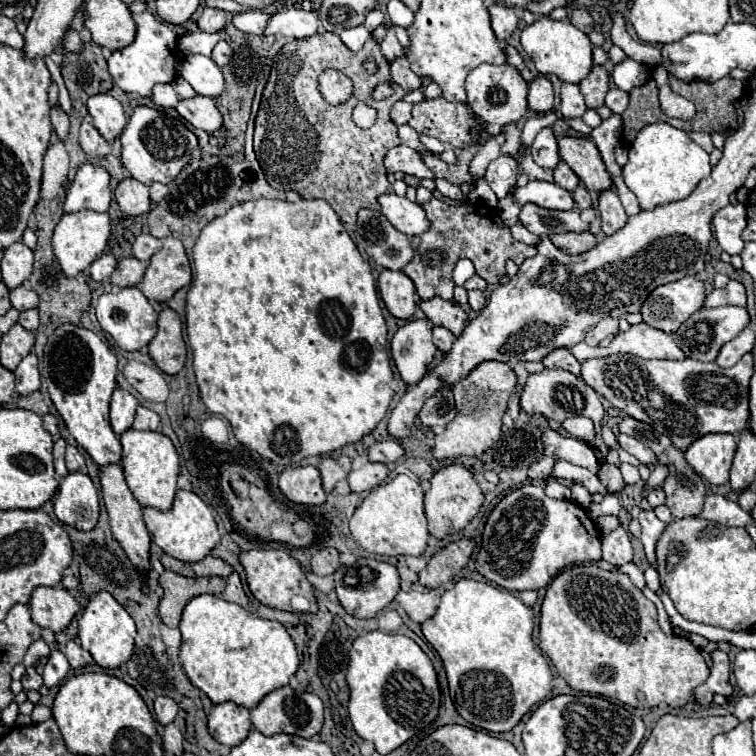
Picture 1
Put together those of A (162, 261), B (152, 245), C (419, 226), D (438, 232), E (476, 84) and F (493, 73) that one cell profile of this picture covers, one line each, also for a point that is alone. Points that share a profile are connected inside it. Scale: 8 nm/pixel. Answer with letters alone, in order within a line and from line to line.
A
B
C
D
E F

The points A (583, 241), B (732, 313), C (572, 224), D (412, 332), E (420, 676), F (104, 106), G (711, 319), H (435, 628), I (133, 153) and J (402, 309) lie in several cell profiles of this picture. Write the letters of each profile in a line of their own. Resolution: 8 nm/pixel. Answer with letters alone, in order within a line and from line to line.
A
B G
C
D
E
F
H
I
J

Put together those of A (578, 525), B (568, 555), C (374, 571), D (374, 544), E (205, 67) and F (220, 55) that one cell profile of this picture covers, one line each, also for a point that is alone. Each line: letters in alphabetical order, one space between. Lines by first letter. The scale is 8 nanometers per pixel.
A B
C
D
E
F

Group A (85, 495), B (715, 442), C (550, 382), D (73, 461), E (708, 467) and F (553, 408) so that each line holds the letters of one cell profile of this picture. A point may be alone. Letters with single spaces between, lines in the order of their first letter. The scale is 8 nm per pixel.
A
B E
C F
D

